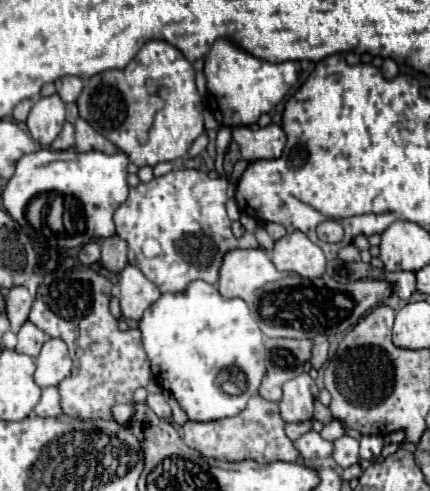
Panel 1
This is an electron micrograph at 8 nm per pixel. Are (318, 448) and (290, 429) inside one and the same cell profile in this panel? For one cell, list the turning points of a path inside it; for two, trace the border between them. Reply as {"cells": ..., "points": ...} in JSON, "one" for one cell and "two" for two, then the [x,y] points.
{"cells":"two","points":[[294,441],[298,440],[301,436],[303,436],[303,434],[306,434],[307,432],[310,432],[312,430]]}

